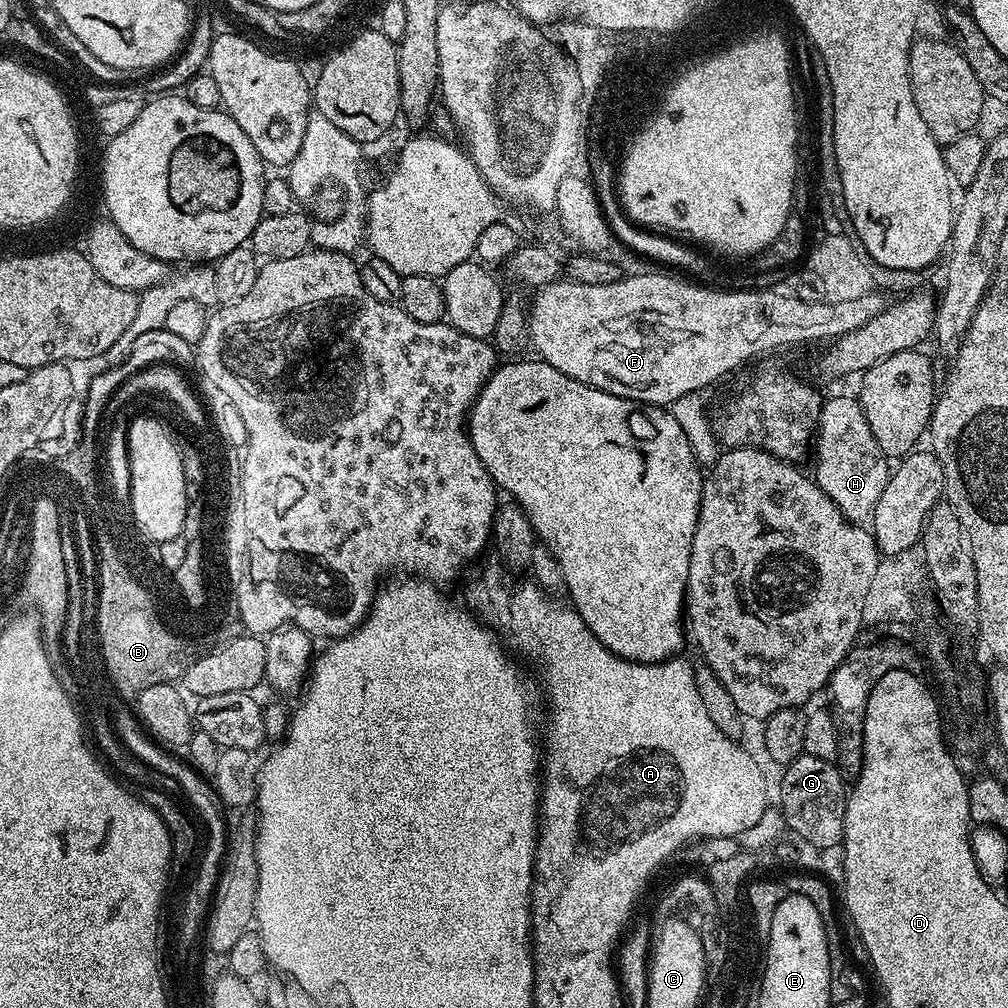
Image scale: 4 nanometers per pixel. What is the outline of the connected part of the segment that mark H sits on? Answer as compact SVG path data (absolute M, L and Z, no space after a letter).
M832 396L820 405L820 417L816 423L814 437L814 456L816 452L816 484L842 510L847 520L864 522L871 517L874 506L878 506L878 498L882 498L882 490L886 490L886 482L890 475L890 460L878 446L874 433L870 430L870 422L866 422L866 414L862 410L859 399L852 396Z

